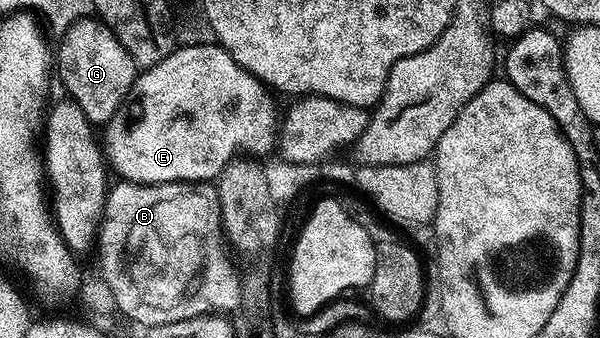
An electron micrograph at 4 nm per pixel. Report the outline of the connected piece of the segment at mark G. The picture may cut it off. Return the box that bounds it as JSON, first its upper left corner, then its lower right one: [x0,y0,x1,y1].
[57,16,137,124]

